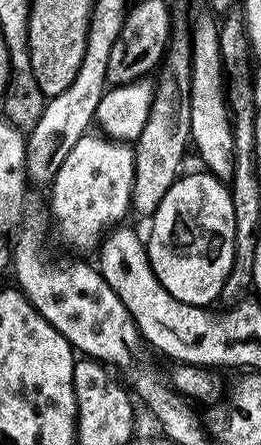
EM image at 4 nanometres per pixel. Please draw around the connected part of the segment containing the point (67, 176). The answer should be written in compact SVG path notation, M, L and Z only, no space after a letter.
M100 132L82 135L50 183L52 218L61 240L80 250L99 247L104 235L130 214L133 184L134 156L127 141L109 138Z

